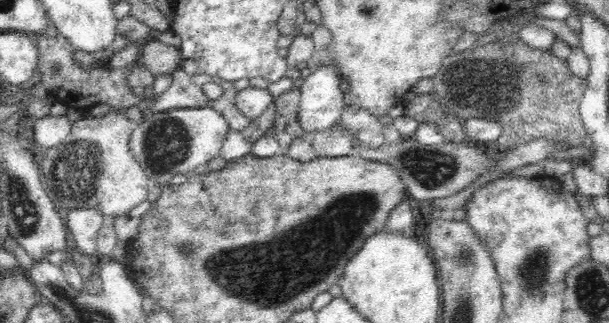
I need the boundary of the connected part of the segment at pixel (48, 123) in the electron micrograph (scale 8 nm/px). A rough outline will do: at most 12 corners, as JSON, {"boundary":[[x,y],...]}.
{"boundary":[[66,115],[31,123],[32,143],[41,152],[65,142],[72,129]]}

